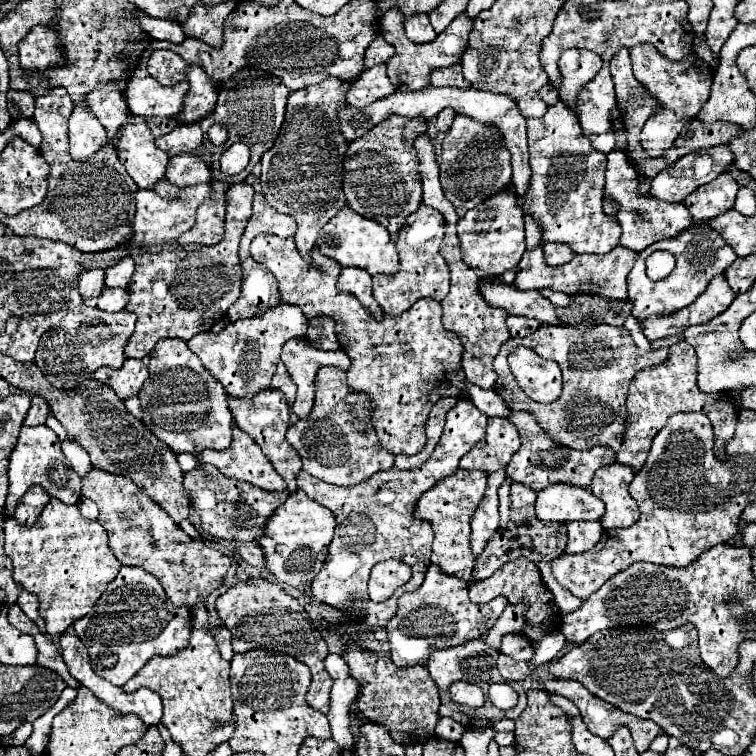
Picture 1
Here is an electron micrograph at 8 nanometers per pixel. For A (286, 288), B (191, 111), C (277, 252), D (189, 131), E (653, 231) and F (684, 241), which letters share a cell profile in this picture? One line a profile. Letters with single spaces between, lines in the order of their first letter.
A C
B
D
E
F

